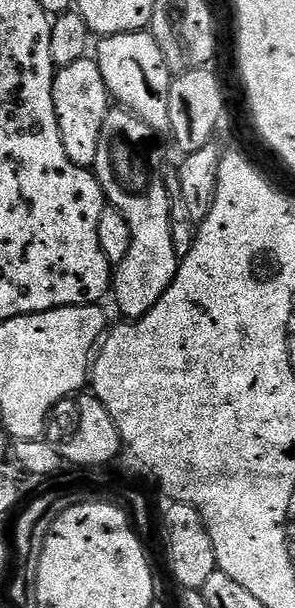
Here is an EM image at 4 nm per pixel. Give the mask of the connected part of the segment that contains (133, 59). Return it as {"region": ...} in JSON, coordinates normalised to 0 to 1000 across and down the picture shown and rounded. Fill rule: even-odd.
{"region":[[[485,51],[353,61],[329,69],[325,87],[329,81],[325,99],[339,110],[339,123],[353,123],[353,137],[376,161],[403,174],[488,196],[488,202],[502,202],[502,209],[525,215],[573,214],[569,156],[583,122],[556,97],[556,84],[542,84],[515,56]]]}

